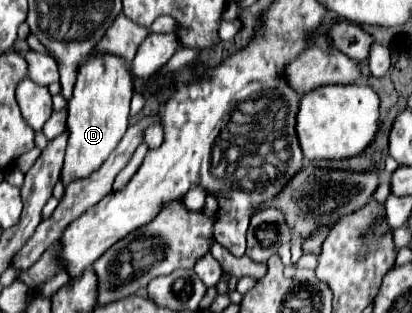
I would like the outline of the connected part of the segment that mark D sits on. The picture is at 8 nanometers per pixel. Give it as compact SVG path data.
M96 55L78 69L74 95L68 101L68 145L62 167L64 185L90 177L116 149L128 129L130 99L132 81L124 59L116 55Z

